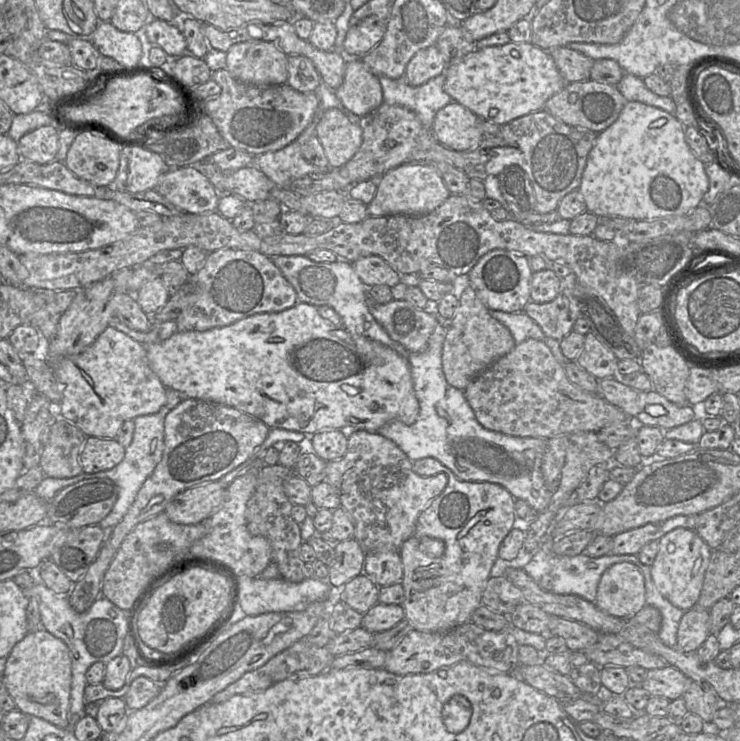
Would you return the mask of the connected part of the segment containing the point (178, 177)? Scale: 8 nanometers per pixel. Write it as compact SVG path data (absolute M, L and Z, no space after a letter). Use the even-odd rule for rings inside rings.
M198 166L170 168L159 180L157 191L183 213L217 211L220 194Z

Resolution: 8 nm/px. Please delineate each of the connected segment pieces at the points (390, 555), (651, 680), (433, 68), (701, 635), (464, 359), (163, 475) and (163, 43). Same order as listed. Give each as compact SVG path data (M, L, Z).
M375 549L367 552L362 574L380 587L402 583L403 564L399 550Z
M666 665L663 668L649 670L641 687L651 696L662 696L672 701L684 695L690 682L693 681L677 668Z
M436 45L419 50L406 66L403 78L410 86L420 86L443 74L445 62Z
M694 606L686 611L677 631L677 644L682 652L694 652L710 635L710 610Z
M471 285L459 298L454 317L446 322L446 337L442 349L442 368L446 381L464 391L470 382L497 359L509 353L516 345L510 331L490 315Z
M192 398L183 399L165 418L161 461L143 483L121 521L106 532L106 539L87 572L73 584L68 594L71 607L77 613L84 613L101 595L107 568L124 538L137 524L163 512L168 502L178 493L217 481L242 465L261 446L269 430L261 421L234 408Z
M150 18L144 31L148 41L162 48L171 58L187 53L187 42L178 23Z

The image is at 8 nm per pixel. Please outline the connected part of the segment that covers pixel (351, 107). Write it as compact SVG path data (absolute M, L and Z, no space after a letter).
M361 58L347 59L344 80L335 95L348 111L360 118L384 103L379 78L370 72Z

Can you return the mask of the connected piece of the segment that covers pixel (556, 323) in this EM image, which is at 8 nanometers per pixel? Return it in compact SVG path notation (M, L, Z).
M572 272L563 280L563 286L557 297L548 303L529 301L525 313L550 338L561 340L573 330L575 321L580 317L577 300L573 296L573 281L577 278Z

